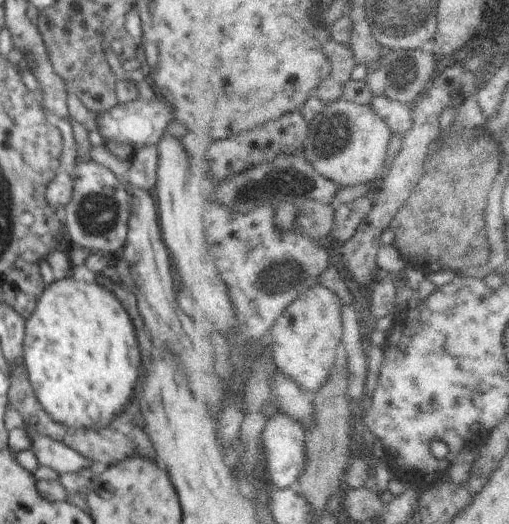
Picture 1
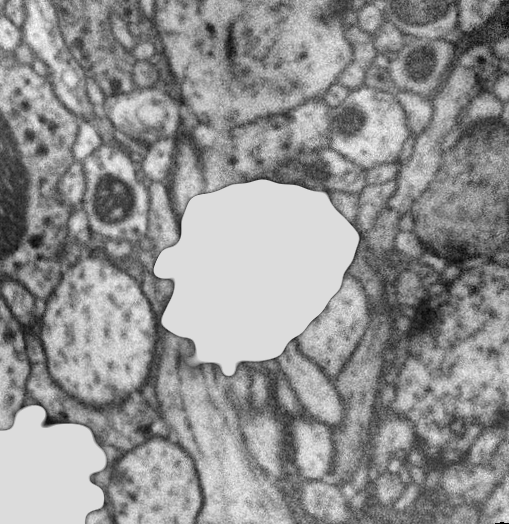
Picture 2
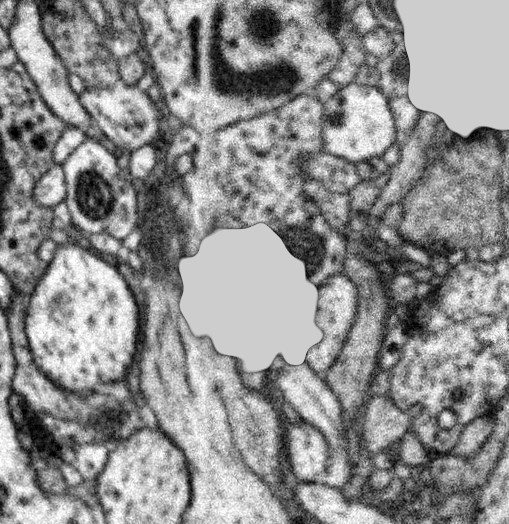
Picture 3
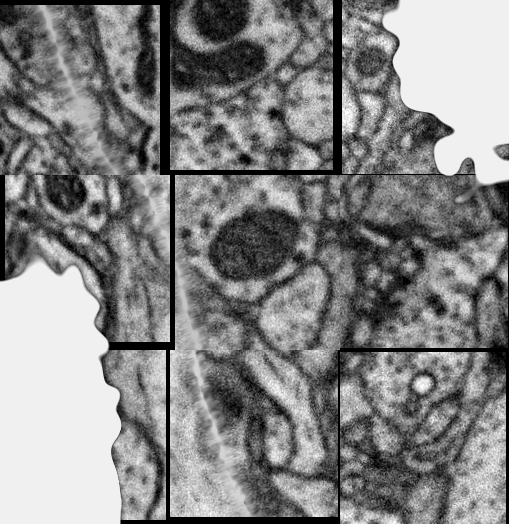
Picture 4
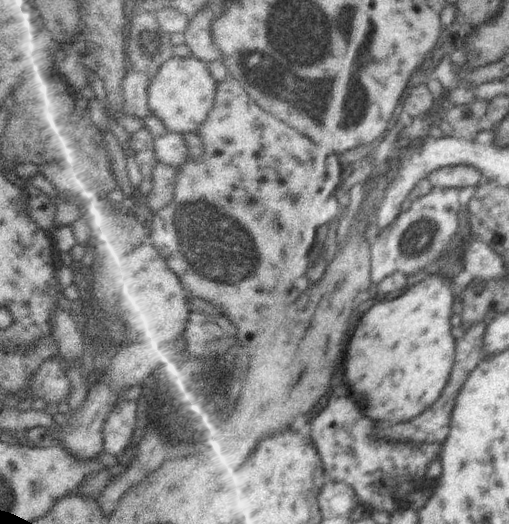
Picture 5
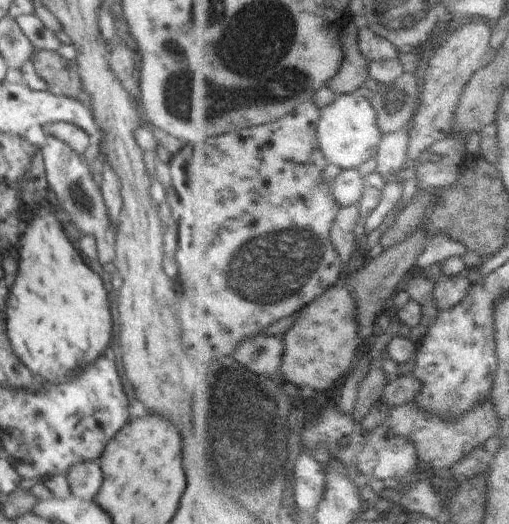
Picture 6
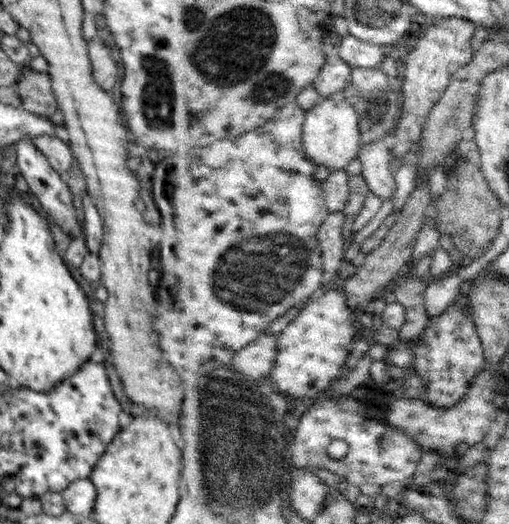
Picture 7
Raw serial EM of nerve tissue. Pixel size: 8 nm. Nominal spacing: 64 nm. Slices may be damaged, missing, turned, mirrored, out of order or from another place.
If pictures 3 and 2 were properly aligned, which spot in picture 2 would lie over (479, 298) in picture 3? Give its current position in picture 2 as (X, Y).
(491, 301)

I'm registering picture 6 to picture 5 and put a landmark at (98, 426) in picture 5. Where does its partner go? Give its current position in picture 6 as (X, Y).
(325, 483)

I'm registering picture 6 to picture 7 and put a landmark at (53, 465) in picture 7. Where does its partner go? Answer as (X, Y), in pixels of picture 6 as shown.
(60, 450)

